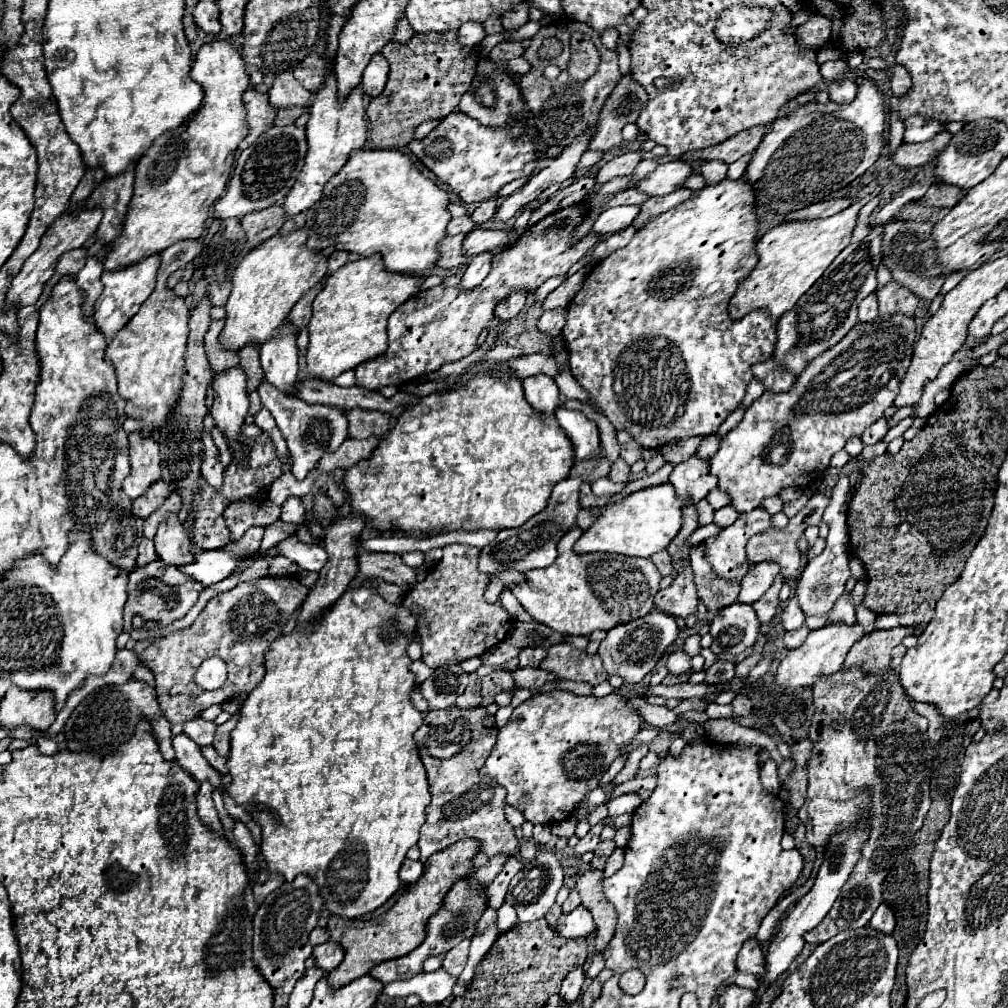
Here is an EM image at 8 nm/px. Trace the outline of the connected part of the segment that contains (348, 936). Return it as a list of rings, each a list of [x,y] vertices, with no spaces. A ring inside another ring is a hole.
[[[462,840],[442,850],[442,854],[434,854],[434,858],[430,858],[430,862],[424,864],[426,870],[422,878],[410,884],[410,888],[400,894],[398,902],[388,912],[384,912],[382,916],[374,920],[346,922],[346,918],[334,918],[334,916],[328,918],[328,924],[326,924],[328,938],[342,944],[344,948],[344,960],[340,962],[336,970],[328,974],[330,982],[334,982],[334,986],[344,986],[346,982],[352,982],[354,978],[368,974],[368,970],[374,964],[382,960],[406,956],[408,952],[418,948],[422,940],[426,938],[428,918],[440,910],[450,888],[460,880],[472,878],[472,870],[474,870],[472,860],[478,852],[480,852],[480,844],[476,840]]]

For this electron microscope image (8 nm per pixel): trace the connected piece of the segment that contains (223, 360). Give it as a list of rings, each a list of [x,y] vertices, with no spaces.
[[[212,320],[210,330],[204,336],[206,356],[208,356],[208,362],[210,362],[210,368],[214,374],[222,374],[222,372],[228,372],[230,368],[238,366],[238,354],[226,354],[226,350],[222,350],[222,346],[218,346],[218,334],[220,334],[222,326],[224,326],[222,320]]]

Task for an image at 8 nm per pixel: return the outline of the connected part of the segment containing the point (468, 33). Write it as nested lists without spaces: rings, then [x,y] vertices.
[[[470,22],[470,24],[464,24],[464,26],[458,30],[456,44],[460,44],[460,46],[476,46],[484,36],[486,36],[484,26],[478,24],[478,22]]]

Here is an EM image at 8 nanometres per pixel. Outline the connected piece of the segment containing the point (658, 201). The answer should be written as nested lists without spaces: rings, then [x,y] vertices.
[[[680,188],[680,190],[676,190],[676,192],[668,194],[668,196],[654,196],[654,198],[646,200],[646,202],[640,206],[639,218],[636,218],[633,227],[639,230],[646,222],[649,222],[650,219],[653,220],[656,216],[662,214],[662,212],[672,210],[672,208],[684,204],[684,202],[690,200],[690,198],[692,198],[692,190]]]

